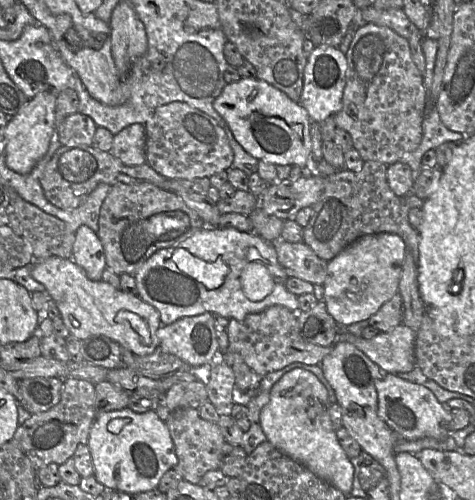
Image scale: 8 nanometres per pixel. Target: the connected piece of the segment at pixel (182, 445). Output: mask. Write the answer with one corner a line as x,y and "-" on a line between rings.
181,407
171,411
165,422
172,438
177,464
174,470
185,480
192,484
198,484
202,476
215,469
219,469
221,451
226,442
216,423
204,420
197,409

